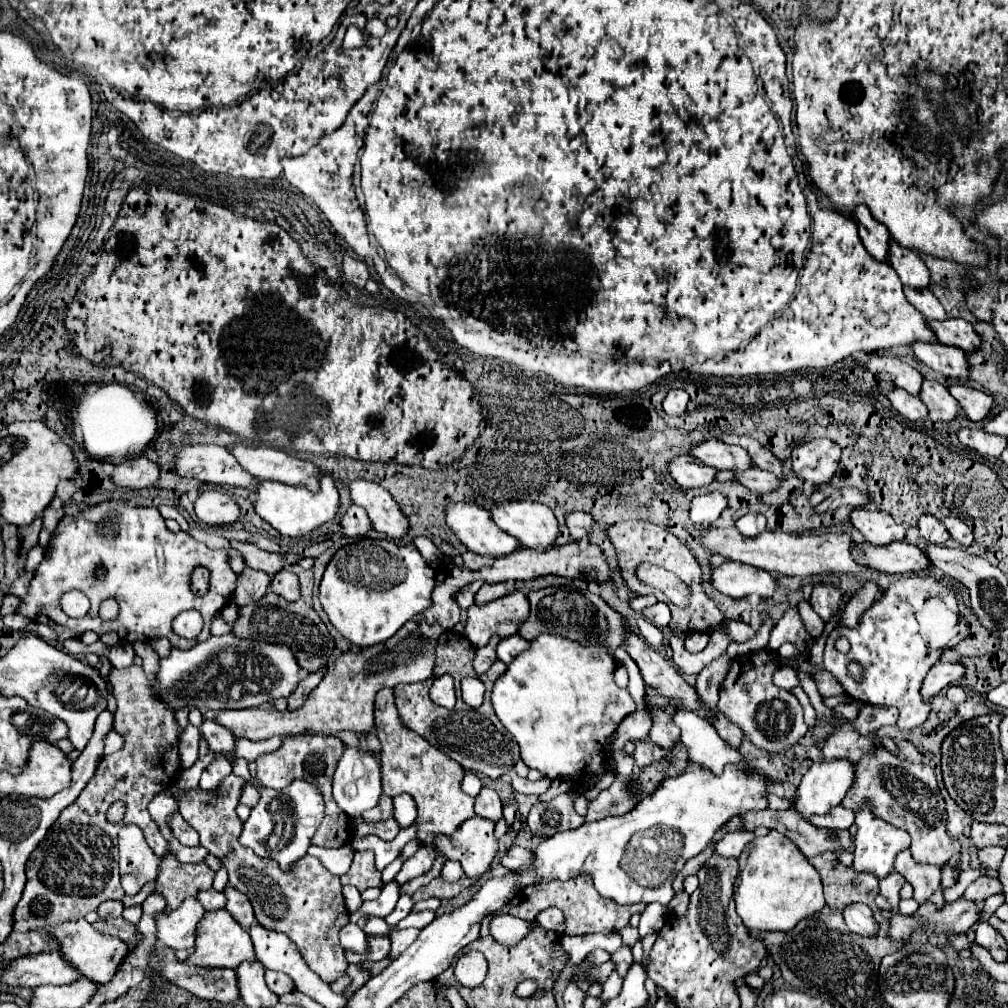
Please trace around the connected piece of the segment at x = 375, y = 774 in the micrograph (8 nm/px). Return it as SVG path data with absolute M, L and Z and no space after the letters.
M348 747L334 773L334 799L350 817L372 809L382 793L380 761L370 751Z

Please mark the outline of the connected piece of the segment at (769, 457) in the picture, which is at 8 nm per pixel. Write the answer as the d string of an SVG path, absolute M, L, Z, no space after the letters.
M722 435L720 437L722 441L726 441L726 443L736 443L736 445L740 445L740 447L744 447L744 449L748 449L750 451L750 455L752 455L752 461L760 467L760 469L764 469L764 471L770 471L770 473L774 473L778 479L784 479L784 463L774 455L774 453L770 453L766 447L762 447L762 445L758 445L758 441L756 439L748 439L748 437L736 437L736 435Z

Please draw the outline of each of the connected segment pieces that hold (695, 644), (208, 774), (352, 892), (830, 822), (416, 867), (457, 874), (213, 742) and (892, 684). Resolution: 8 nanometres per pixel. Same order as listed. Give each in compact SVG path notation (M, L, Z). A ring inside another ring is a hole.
M692 631L692 633L688 633L686 635L686 649L690 651L690 653L698 653L698 651L702 651L704 647L706 647L706 643L708 643L708 633L700 633L700 631Z
M218 757L214 759L202 773L202 779L200 779L200 789L208 791L208 793L216 793L220 789L220 783L224 777L228 777L232 773L232 765L228 759L224 757Z
M344 885L342 886L342 893L348 912L356 912L361 907L363 902L358 889L351 885Z
M840 805L828 811L826 815L812 817L810 823L816 827L828 827L828 829L848 829L850 825L854 825L854 811Z
M422 845L422 847L418 849L418 853L416 853L414 857L410 857L410 859L402 865L400 873L396 875L396 883L398 883L398 885L404 885L404 883L408 883L408 881L414 879L414 877L424 875L426 871L432 869L434 861L436 861L436 851L434 851L432 847Z
M447 860L442 868L441 876L445 881L456 882L464 875L461 864L458 861Z
M204 719L202 727L200 727L200 733L208 741L210 751L230 753L232 747L234 747L232 731L228 731L228 727L220 727L220 723L216 723L214 719Z
M902 577L890 585L888 591L862 615L858 627L840 627L834 631L850 641L852 649L848 655L840 653L834 647L832 635L828 635L824 667L838 679L846 695L870 705L896 707L900 711L898 727L912 729L926 721L930 711L930 703L922 701L920 697L920 683L934 661L940 657L942 649L956 643L960 635L958 623L958 601L952 589L946 589L932 577ZM852 659L862 663L866 669L860 683L846 675L846 663ZM874 691L880 691L880 695L874 695Z

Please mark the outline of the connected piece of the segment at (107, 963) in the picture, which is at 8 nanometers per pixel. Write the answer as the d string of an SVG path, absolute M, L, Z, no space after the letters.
M86 919L68 921L62 925L56 925L48 931L60 941L60 945L62 945L60 951L62 951L64 959L68 959L76 969L80 969L80 973L84 977L88 977L90 981L96 981L96 983L108 983L116 975L116 971L122 965L122 961L126 959L126 955L130 953L130 947L124 941L98 933Z

